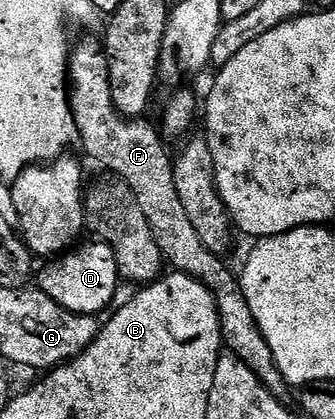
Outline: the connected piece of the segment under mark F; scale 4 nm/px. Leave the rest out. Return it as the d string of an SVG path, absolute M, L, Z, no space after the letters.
M94 38L83 46L75 45L70 51L68 63L68 97L70 111L74 117L77 141L82 142L86 154L95 158L102 166L111 170L111 175L128 183L144 212L144 220L152 228L155 240L162 249L162 257L170 262L175 271L187 274L213 292L218 302L218 315L222 325L222 340L225 349L235 358L239 358L252 373L274 393L275 398L285 399L288 383L280 368L274 362L272 348L260 332L248 308L248 300L242 295L239 279L229 270L227 263L219 255L211 252L196 236L184 204L180 204L180 192L176 192L174 164L171 151L166 151L162 143L163 135L153 130L141 117L127 117L114 107L112 84L110 83L110 61L106 58L103 43Z

